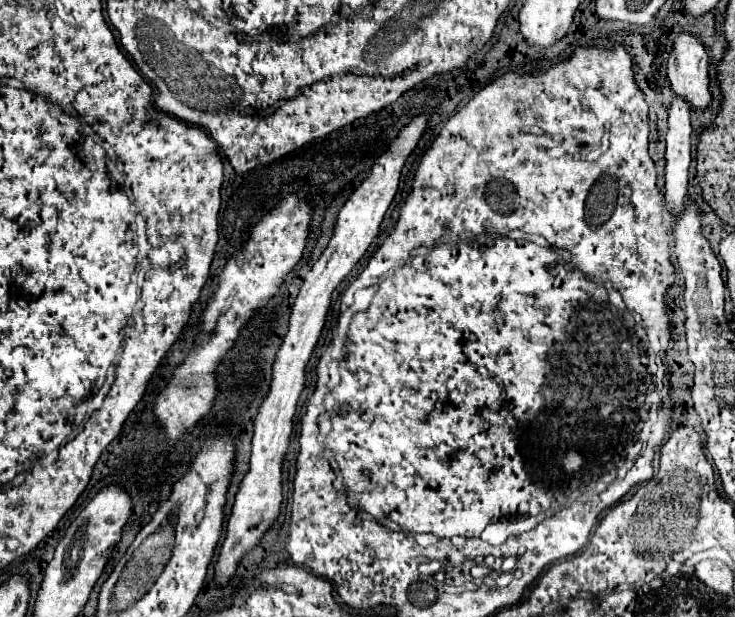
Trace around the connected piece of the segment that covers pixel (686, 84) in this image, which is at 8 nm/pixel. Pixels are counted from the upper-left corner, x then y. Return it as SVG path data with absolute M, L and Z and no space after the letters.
M691 32L677 34L675 48L667 62L667 76L675 96L689 102L693 110L703 112L711 106L707 52Z

